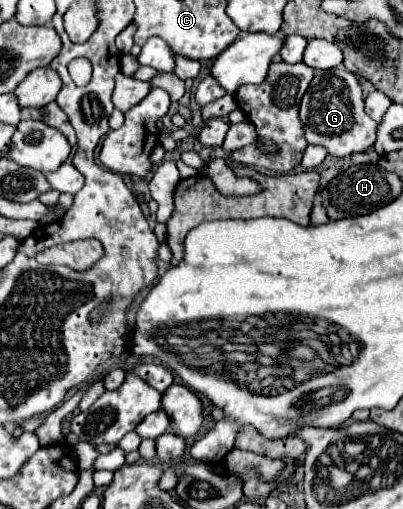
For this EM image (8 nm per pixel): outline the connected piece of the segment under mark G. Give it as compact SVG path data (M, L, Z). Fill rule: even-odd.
M344 65L330 71L316 71L300 103L300 119L308 145L320 145L332 157L362 153L376 141L376 121L364 111L362 87Z

